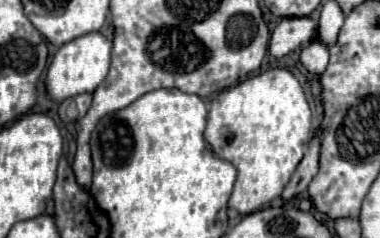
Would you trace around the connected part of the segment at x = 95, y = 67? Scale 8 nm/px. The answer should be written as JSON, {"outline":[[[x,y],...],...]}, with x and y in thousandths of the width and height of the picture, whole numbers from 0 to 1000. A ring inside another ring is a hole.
{"outline":[[[261,130],[213,147],[161,189],[155,214],[145,223],[124,298],[124,382],[145,424],[166,424],[208,391],[245,391],[282,324],[287,282],[292,282],[292,172]]]}

